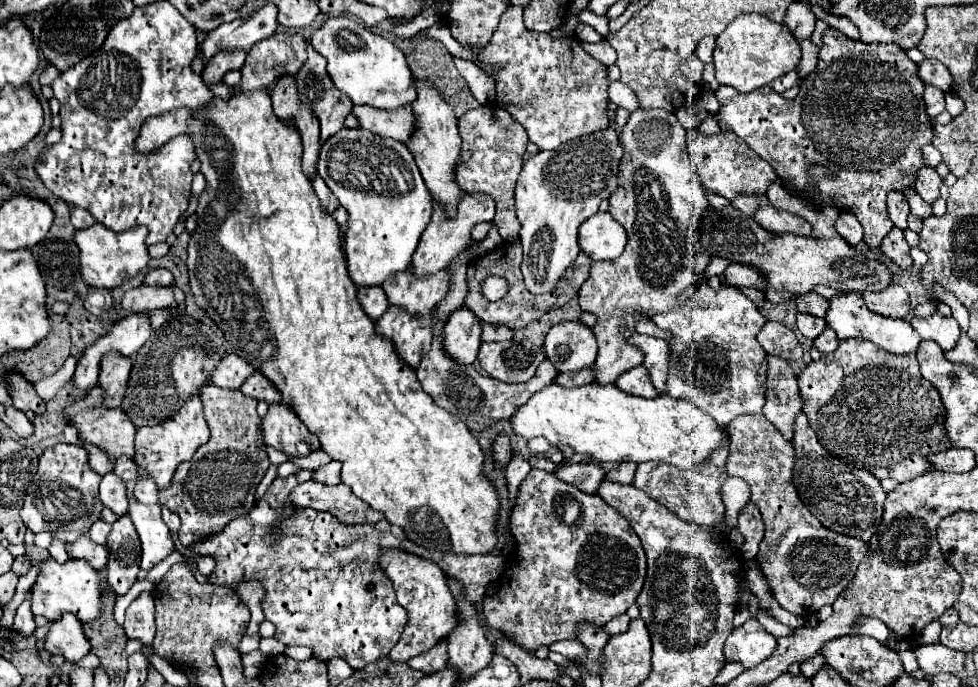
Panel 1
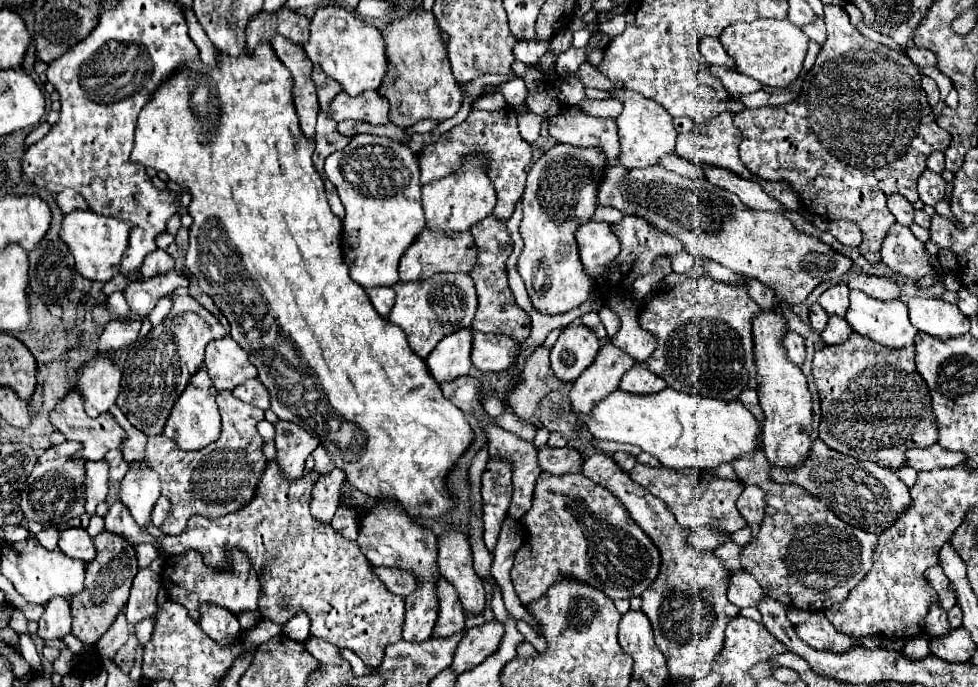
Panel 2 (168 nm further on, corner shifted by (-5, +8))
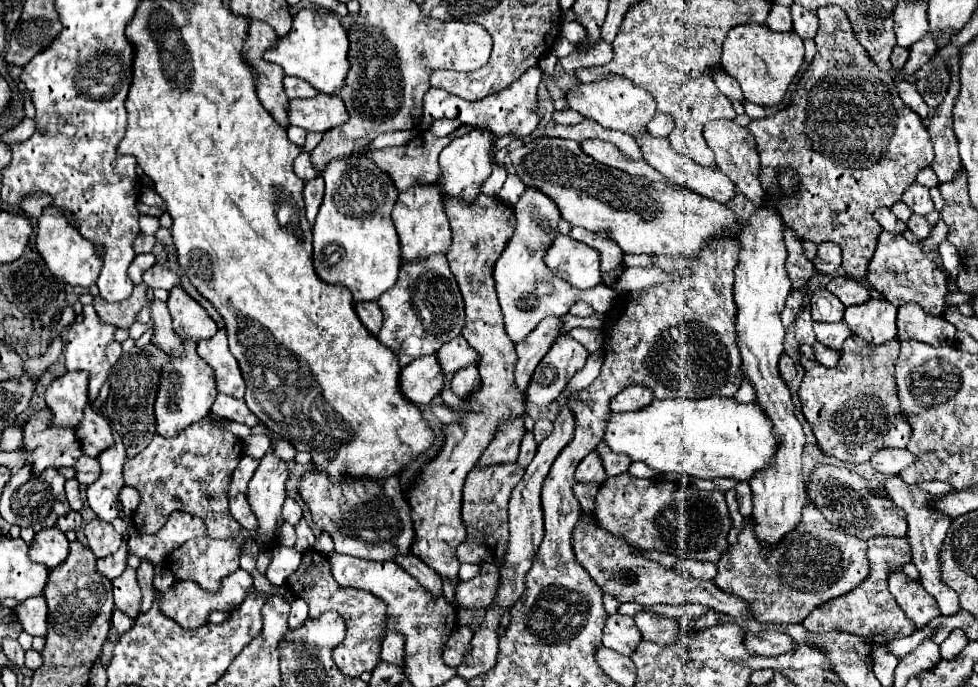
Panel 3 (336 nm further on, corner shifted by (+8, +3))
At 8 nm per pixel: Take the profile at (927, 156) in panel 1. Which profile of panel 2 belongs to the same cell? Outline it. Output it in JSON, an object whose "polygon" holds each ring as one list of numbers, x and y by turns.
{"polygon":[[935,151,927,157,927,167,935,173,941,173,945,169,945,155,941,151]]}

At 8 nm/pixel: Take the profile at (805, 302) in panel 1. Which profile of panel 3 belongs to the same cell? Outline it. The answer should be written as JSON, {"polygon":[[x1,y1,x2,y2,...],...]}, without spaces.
{"polygon":[[818,290,812,294,812,318,816,322,838,322,844,316,844,306,828,290]]}

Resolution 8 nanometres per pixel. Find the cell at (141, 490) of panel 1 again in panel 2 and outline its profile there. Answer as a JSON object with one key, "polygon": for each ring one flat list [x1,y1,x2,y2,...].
{"polygon":[[113,405,111,409,109,409,111,413,113,413,113,417,115,419,119,419,119,423,121,423,121,427,127,431,127,441,123,443,123,459,127,461,127,463,143,463,145,467,147,467,147,463,145,463,145,445,147,445,147,437,139,431,139,429,135,429,129,421,127,421,127,417]]}

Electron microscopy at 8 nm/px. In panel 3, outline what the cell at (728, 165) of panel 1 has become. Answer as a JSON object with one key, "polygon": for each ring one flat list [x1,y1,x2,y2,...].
{"polygon":[[712,120,712,122,706,122,704,134,706,134,706,144,716,154,716,166,726,176,730,176,730,180,748,200,760,206,764,200,764,188,760,184,760,158,756,152,756,140,750,136,750,132,738,126,734,120]]}

